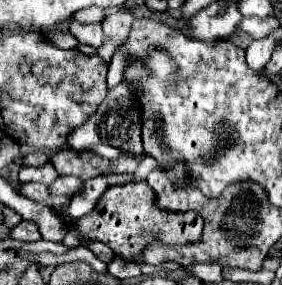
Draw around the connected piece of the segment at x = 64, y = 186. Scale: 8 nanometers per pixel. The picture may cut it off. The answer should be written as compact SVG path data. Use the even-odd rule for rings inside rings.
M59 175L51 185L49 185L51 195L67 195L73 199L77 193L83 191L83 179L75 175Z

